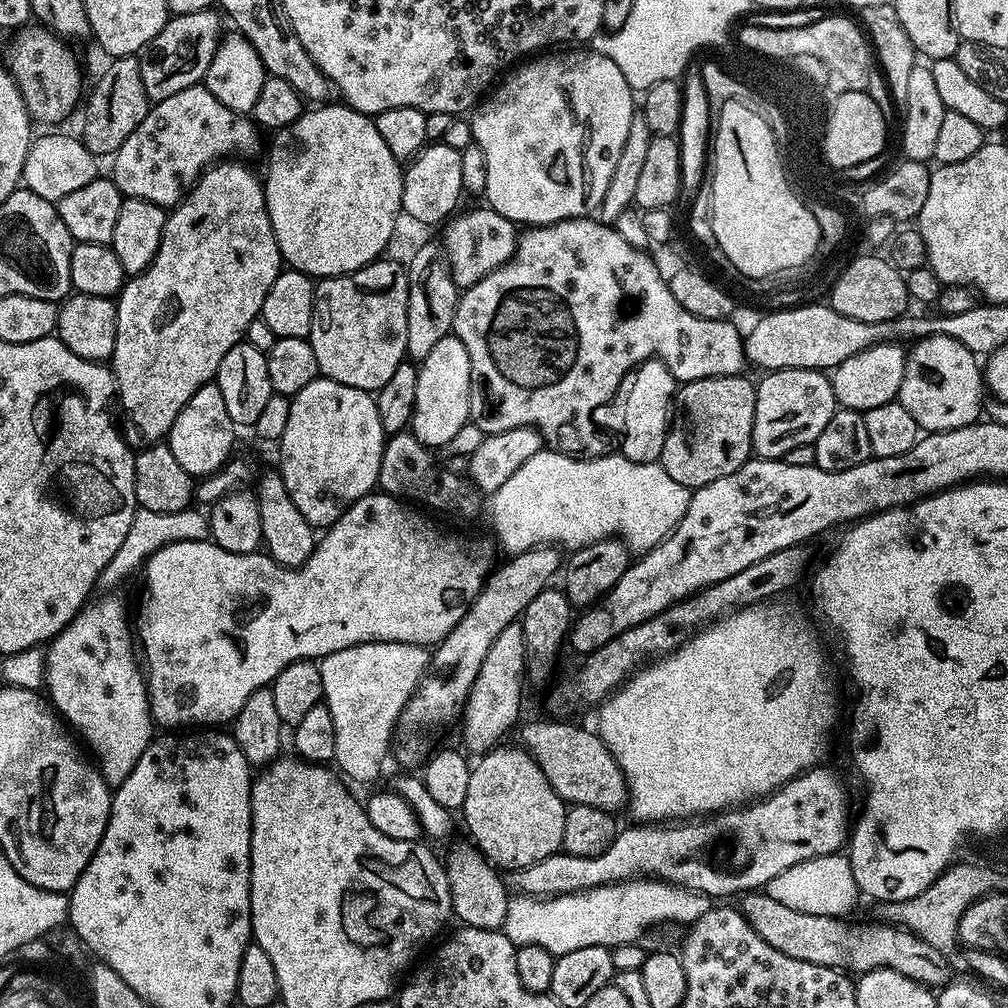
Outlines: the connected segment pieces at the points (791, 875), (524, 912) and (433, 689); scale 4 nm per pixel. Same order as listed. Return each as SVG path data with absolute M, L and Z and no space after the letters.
M844 854L810 858L798 866L790 866L790 870L778 874L778 878L770 881L766 893L793 910L841 918L847 917L847 912L855 906L856 896L858 897L852 865Z
M655 878L621 880L619 884L603 884L590 890L571 892L565 896L526 896L516 894L506 906L502 931L517 948L542 946L555 957L582 950L582 946L616 948L619 944L635 944L647 928L655 924L690 926L710 907L709 897L691 892Z
M541 546L525 552L518 552L507 557L508 561L487 577L486 583L472 599L472 605L466 610L462 622L446 634L446 638L435 645L430 660L433 665L444 668L444 676L425 675L416 687L415 694L408 699L402 710L400 721L394 733L394 760L400 764L421 763L424 752L424 732L431 730L435 724L448 720L459 713L468 699L468 692L474 686L474 678L478 678L478 670L482 670L482 661L490 651L490 646L506 626L517 623L524 615L526 606L538 598L543 588L553 583L552 575L562 568L561 549L556 546Z

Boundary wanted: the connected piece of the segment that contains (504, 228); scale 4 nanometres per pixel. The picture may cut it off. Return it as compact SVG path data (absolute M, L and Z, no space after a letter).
M481 206L462 212L453 215L442 228L442 247L450 261L452 280L460 290L474 286L474 282L482 282L486 274L498 270L498 266L506 263L514 254L518 239L517 225L502 218L502 214L493 208Z

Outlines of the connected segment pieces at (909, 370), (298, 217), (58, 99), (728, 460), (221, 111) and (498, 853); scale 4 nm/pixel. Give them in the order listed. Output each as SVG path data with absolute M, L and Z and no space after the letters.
M932 335L907 349L898 402L914 414L925 433L945 432L975 424L981 419L980 403L986 385L978 356L953 337Z
M329 102L319 106L309 107L290 126L279 129L275 133L272 145L268 148L268 173L263 173L264 197L266 198L266 210L270 214L270 226L274 230L274 238L278 242L280 259L289 269L304 272L313 278L325 276L349 276L359 268L364 268L374 260L381 259L396 232L396 219L402 216L402 186L404 185L404 173L401 161L390 154L386 142L382 142L382 134L378 134L376 121L371 116L365 116L362 112L356 112L343 102Z
M25 26L13 35L16 37L9 42L3 63L14 78L33 121L37 125L63 125L81 103L82 93L85 91L84 76L80 73L80 64L76 61L75 54L72 53L73 45L65 37L57 36L43 26L32 27Z
M744 374L715 376L679 385L674 401L672 423L658 461L666 470L666 474L674 478L674 482L682 482L682 486L689 490L701 488L717 478L726 478L726 474L734 474L734 470L738 470L738 466L742 466L753 455L752 431L756 384L748 381L746 377Z
M203 83L195 84L186 90L178 90L178 94L170 94L170 98L155 101L155 103L149 107L146 118L142 118L142 122L138 122L134 134L130 134L130 138L126 138L126 142L122 142L120 149L111 157L110 163L112 163L112 172L110 172L110 178L118 186L121 196L125 198L130 196L142 198L146 202L154 202L158 206L162 206L164 209L168 210L184 199L186 195L186 186L195 184L196 181L200 179L200 175L203 174L203 172L207 172L213 164L223 161L225 158L248 158L244 156L250 155L260 144L259 134L261 135L257 125L253 123L247 115L235 112L234 110L226 110L226 106L222 106L222 102L218 102L218 98L214 98L214 94L210 94L210 90L206 90Z
M497 746L492 751L483 753L477 759L480 761L472 764L470 786L466 789L466 802L462 809L464 824L472 835L471 843L500 870L534 866L534 862L542 862L542 858L550 858L555 852L563 849L566 830L568 808L563 798L550 786L546 774L542 774L536 759L524 751L523 747L515 747Z

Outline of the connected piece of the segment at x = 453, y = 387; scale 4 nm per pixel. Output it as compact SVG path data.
M455 334L442 338L442 342L434 345L434 350L419 361L418 390L414 393L414 414L410 431L418 442L427 448L439 450L448 444L469 423L470 410L470 354L466 354L466 346Z

